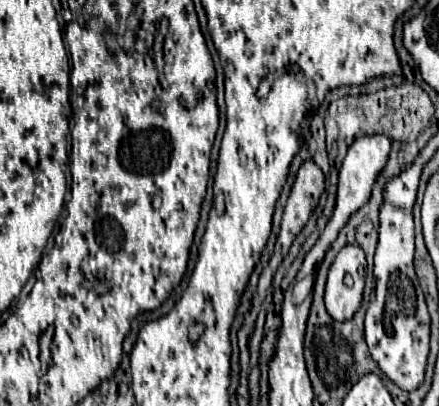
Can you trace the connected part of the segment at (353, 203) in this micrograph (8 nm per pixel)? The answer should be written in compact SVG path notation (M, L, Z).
M383 134L361 136L361 138L357 138L357 140L351 144L351 148L349 148L349 152L347 152L347 156L345 156L345 160L343 160L343 164L341 164L341 170L339 170L337 206L335 206L335 212L333 212L333 216L329 218L329 222L327 222L323 234L319 236L319 240L315 242L315 246L313 246L313 248L309 250L309 254L305 256L305 264L307 264L307 266L317 268L317 266L323 262L325 252L331 248L331 244L333 244L335 238L337 238L337 232L347 224L349 216L351 216L353 212L357 212L357 210L371 198L373 184L375 184L375 180L377 180L377 174L379 174L379 172L385 168L385 164L387 164L389 150L391 150L391 140L385 138Z

